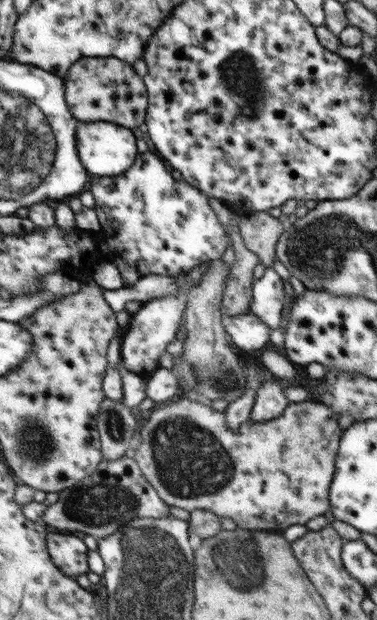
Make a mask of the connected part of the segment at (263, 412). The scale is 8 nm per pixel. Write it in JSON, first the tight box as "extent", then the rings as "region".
{"extent":[250,381,289,422],"region":[[[265,381],[256,390],[250,420],[252,422],[265,422],[277,418],[289,403],[283,395],[283,389],[276,381]]]}

